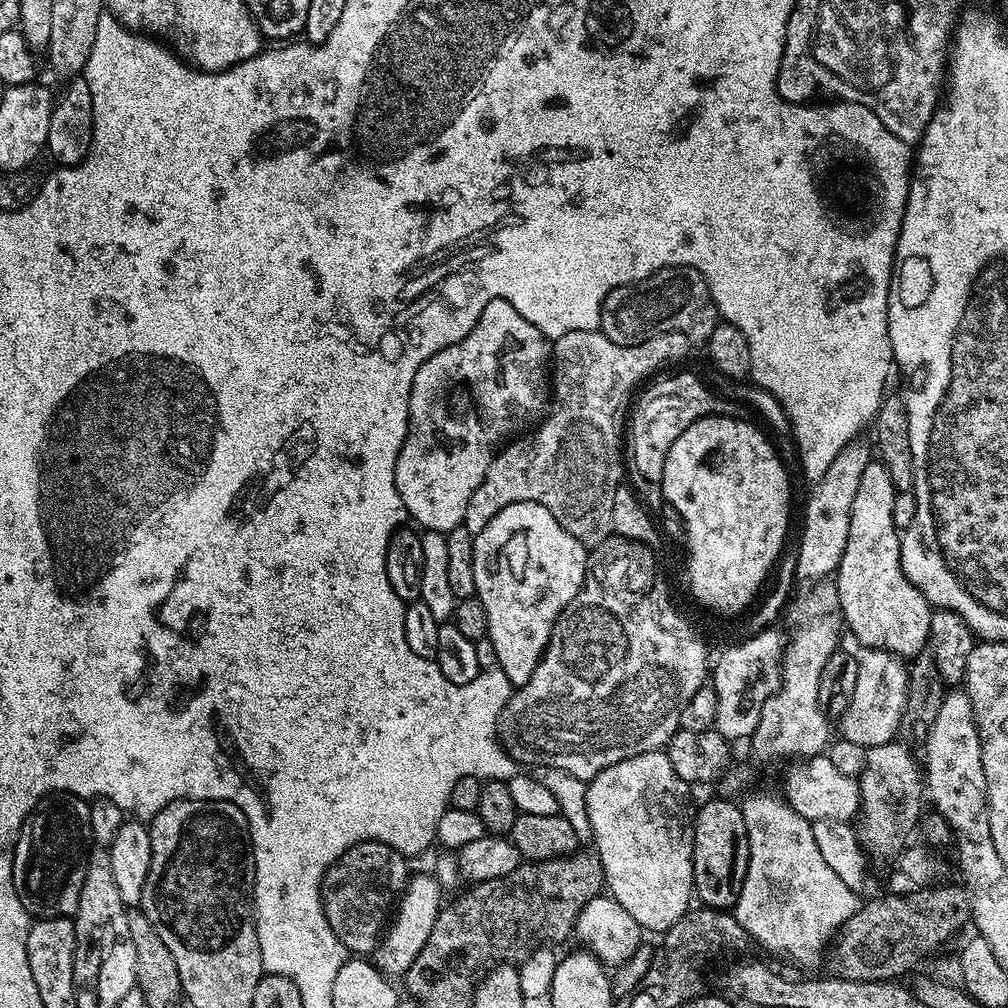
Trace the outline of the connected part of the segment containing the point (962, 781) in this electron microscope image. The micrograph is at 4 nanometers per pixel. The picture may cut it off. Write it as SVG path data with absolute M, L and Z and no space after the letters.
M963 690L945 691L942 710L938 710L938 718L934 718L934 726L930 730L922 751L924 751L925 758L928 759L928 768L926 764L926 796L932 799L931 807L940 812L942 818L949 823L955 832L955 851L959 853L961 850L994 848L994 838L990 834L990 822L985 818L990 799L990 776L984 767L984 755L980 749L980 735L976 729L976 715L972 712L972 703L967 692Z

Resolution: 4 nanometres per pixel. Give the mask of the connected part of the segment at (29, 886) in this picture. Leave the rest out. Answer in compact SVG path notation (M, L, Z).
M52 794L40 801L32 810L31 816L24 822L23 831L26 833L26 839L21 838L16 841L16 853L14 854L14 862L12 863L12 877L14 878L14 886L18 898L22 902L22 906L28 911L29 917L49 920L50 918L58 918L59 916L75 917L78 910L78 898L82 898L82 882L86 882L86 866L88 865L88 857L90 855L90 841L92 840L92 831L88 823L90 822L90 807L87 799L78 796L69 796L67 794Z

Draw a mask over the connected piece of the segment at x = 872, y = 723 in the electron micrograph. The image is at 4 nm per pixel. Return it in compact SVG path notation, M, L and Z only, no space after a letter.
M864 648L861 653L858 656L858 682L854 686L854 698L850 698L850 706L846 706L838 724L840 724L839 735L843 739L858 742L858 746L867 750L874 746L893 743L897 739L900 719L908 697L908 669L905 661L893 652L884 652L881 648Z

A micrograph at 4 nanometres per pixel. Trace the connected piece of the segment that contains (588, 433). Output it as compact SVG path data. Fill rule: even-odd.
M574 330L570 334L562 334L555 337L554 343L550 348L550 384L554 389L554 399L550 404L550 411L545 415L542 423L531 434L525 434L515 442L509 443L507 446L497 452L495 458L490 462L490 470L486 470L486 478L482 482L482 486L478 486L478 490L474 490L474 498L470 498L470 506L466 506L466 514L464 515L463 527L470 533L477 533L482 530L482 526L486 526L486 522L490 522L490 518L494 518L494 514L498 514L498 510L502 510L506 506L510 506L514 502L534 502L546 506L546 510L550 510L550 514L554 514L554 518L558 518L558 522L565 528L570 535L578 538L578 542L583 544L585 549L600 548L604 543L604 539L613 535L612 519L614 518L614 490L622 487L622 481L626 476L626 425L630 420L630 409L633 407L632 391L636 388L636 383L643 376L648 376L655 370L659 364L664 364L667 360L680 360L687 354L690 349L690 341L684 332L667 332L666 334L658 334L654 338L650 338L641 344L634 346L618 346L618 342L610 342L610 338L606 338L603 332L597 330Z

